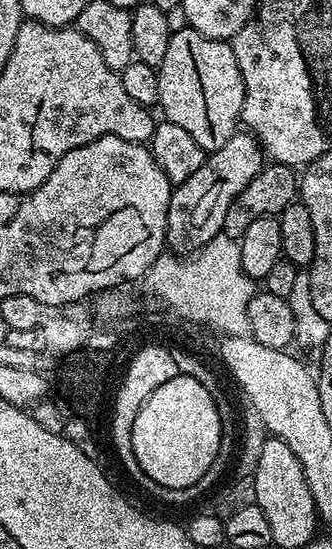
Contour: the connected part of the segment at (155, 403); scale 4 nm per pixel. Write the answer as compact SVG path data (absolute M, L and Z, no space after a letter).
M177 375L172 381L164 381L140 405L136 421L132 425L132 449L140 469L152 477L157 485L168 489L184 489L196 485L204 477L221 445L222 423L212 393L196 381L196 377Z

